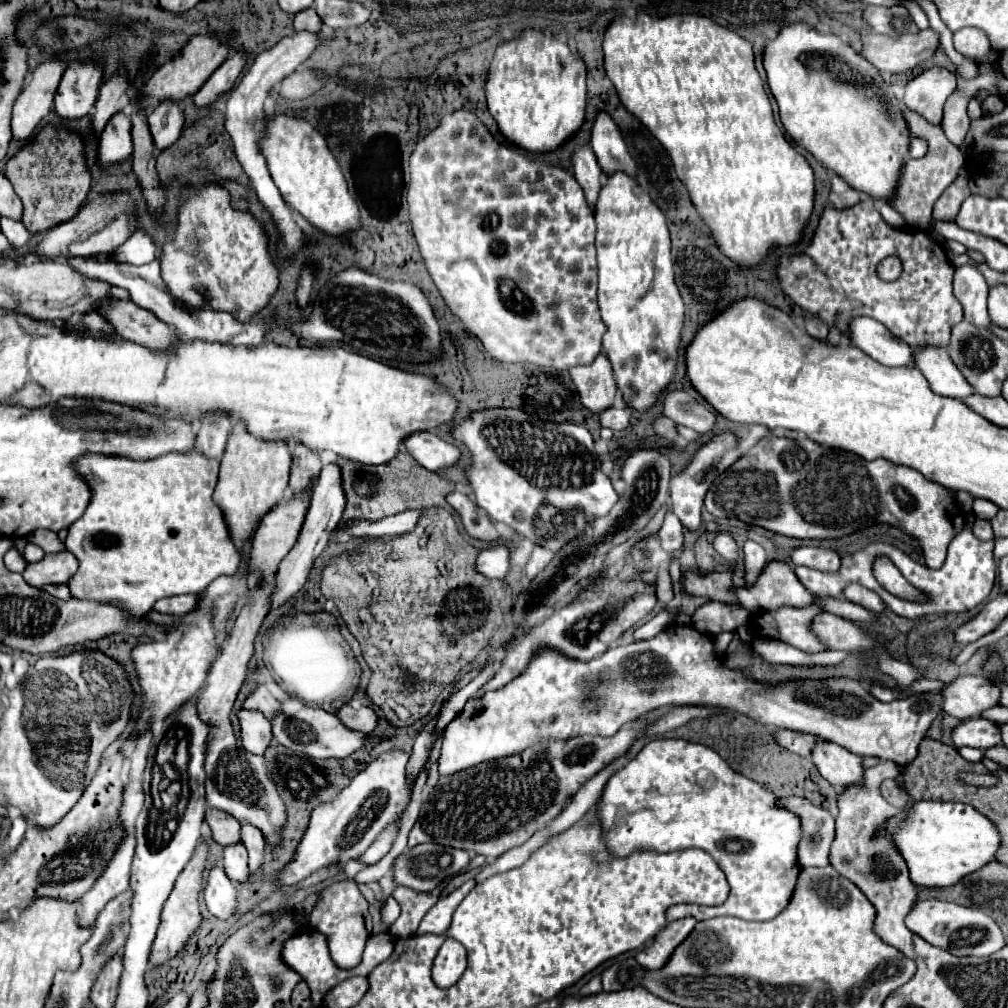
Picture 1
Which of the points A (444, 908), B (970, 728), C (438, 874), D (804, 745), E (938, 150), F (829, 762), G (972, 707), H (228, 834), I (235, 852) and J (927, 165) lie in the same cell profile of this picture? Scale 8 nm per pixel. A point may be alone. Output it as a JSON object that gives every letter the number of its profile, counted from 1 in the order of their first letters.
{"A":1,"B":2,"C":3,"D":4,"E":5,"F":6,"G":7,"H":8,"I":9,"J":5}

